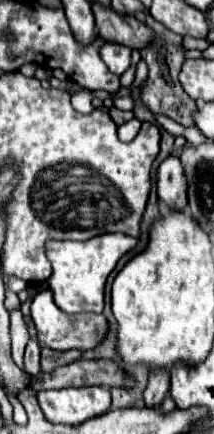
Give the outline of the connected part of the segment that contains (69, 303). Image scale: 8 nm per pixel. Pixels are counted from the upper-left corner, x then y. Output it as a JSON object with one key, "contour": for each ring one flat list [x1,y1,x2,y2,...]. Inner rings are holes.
{"contour":[[106,233,88,241,50,241,46,243,46,255,52,263,52,275,48,285,54,293,56,305,64,313,102,313,104,309,104,285,108,275,118,265,120,257,132,251,138,245,138,239,122,233]]}

